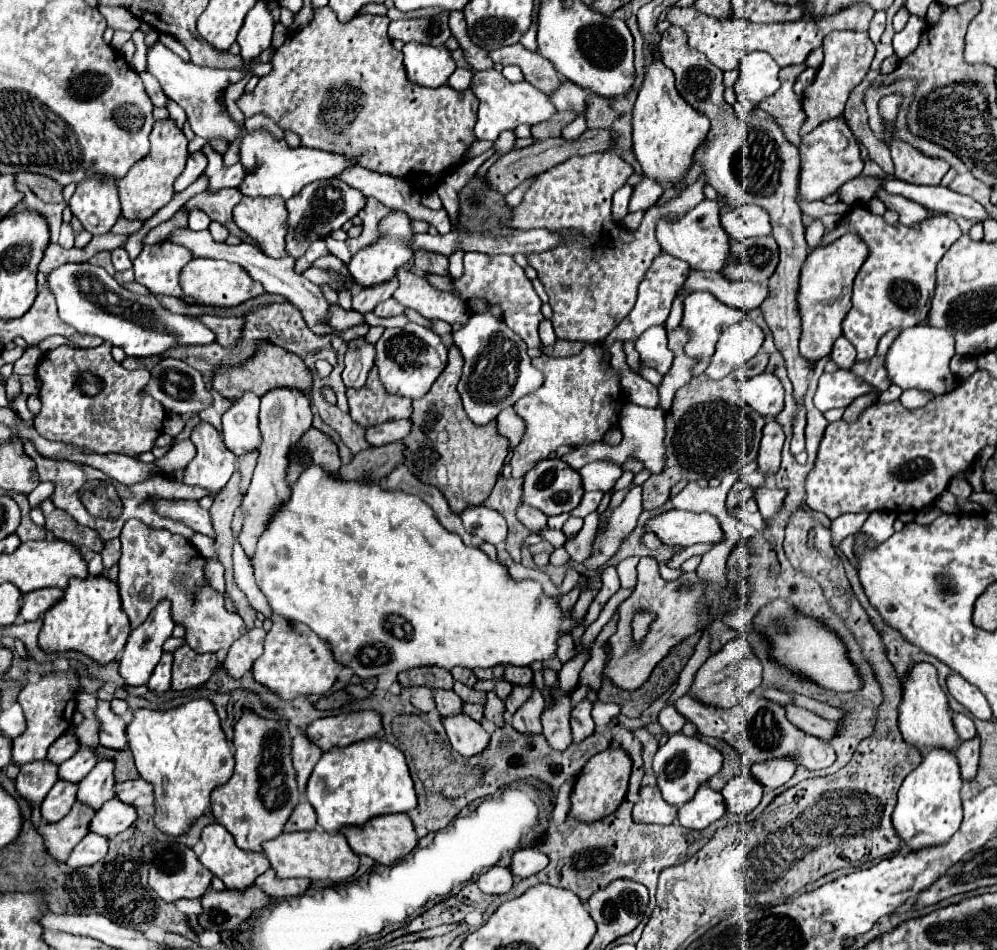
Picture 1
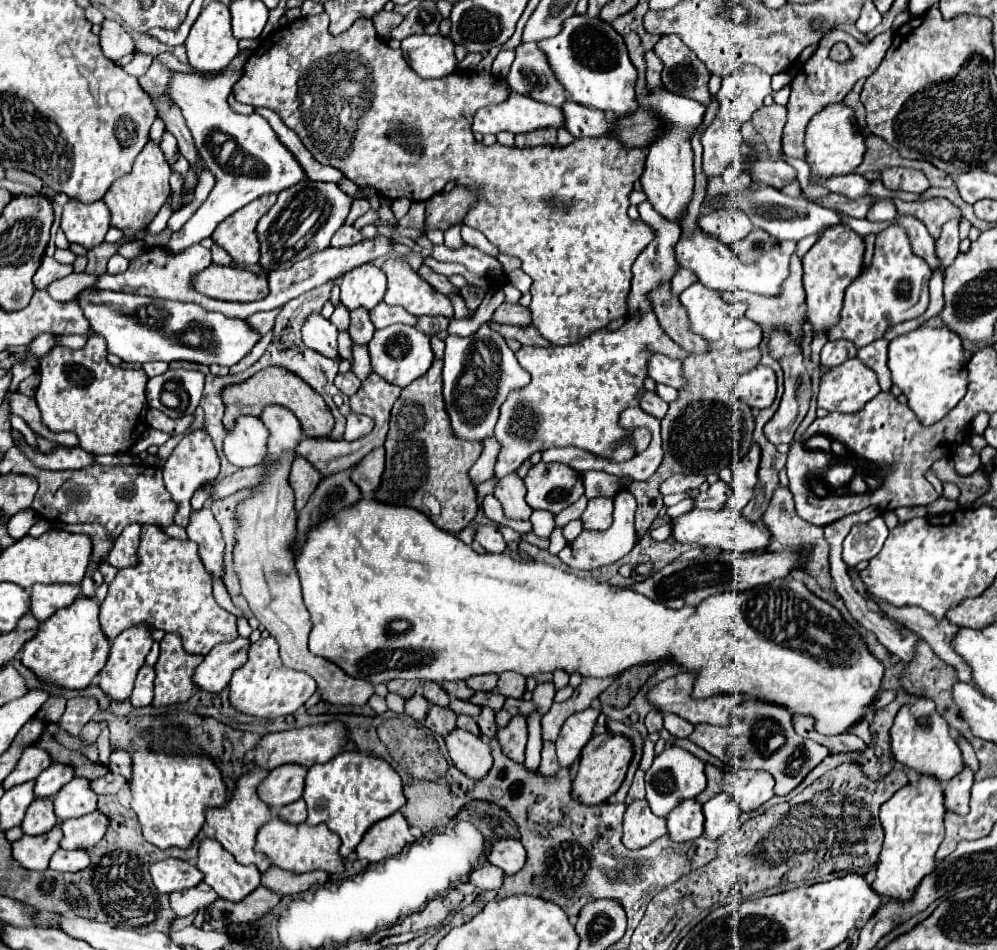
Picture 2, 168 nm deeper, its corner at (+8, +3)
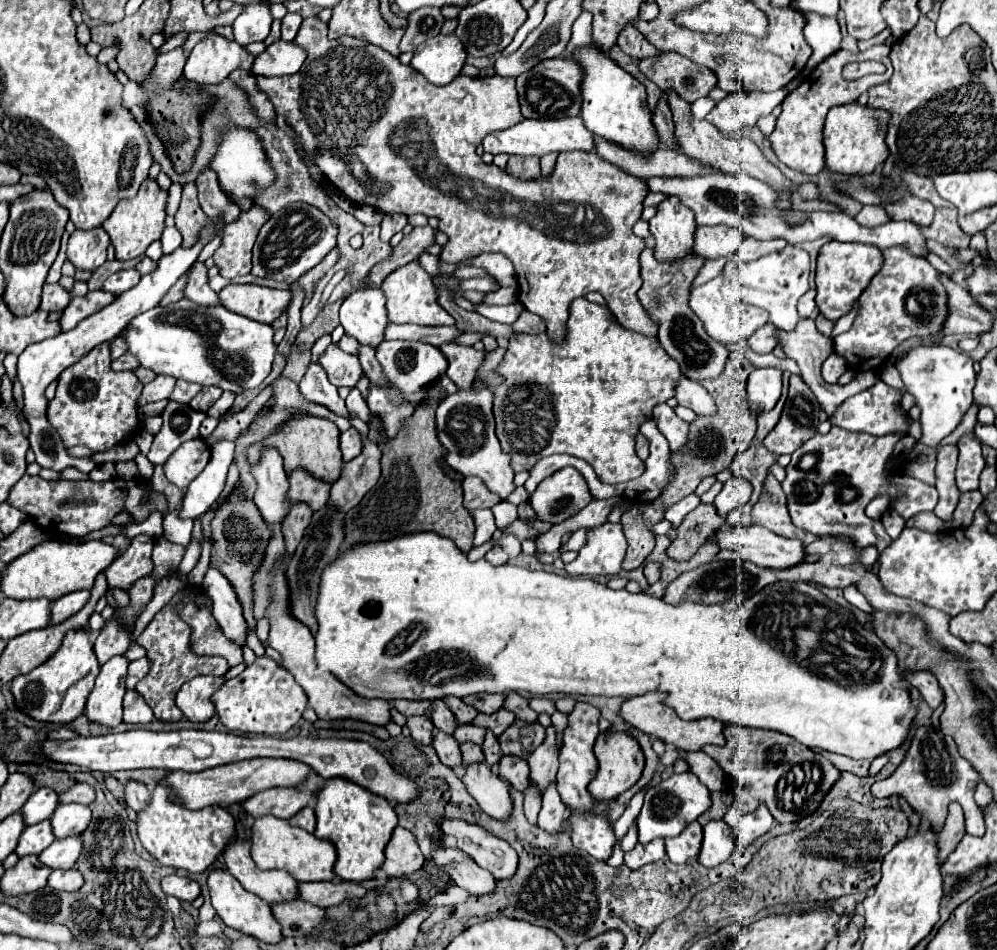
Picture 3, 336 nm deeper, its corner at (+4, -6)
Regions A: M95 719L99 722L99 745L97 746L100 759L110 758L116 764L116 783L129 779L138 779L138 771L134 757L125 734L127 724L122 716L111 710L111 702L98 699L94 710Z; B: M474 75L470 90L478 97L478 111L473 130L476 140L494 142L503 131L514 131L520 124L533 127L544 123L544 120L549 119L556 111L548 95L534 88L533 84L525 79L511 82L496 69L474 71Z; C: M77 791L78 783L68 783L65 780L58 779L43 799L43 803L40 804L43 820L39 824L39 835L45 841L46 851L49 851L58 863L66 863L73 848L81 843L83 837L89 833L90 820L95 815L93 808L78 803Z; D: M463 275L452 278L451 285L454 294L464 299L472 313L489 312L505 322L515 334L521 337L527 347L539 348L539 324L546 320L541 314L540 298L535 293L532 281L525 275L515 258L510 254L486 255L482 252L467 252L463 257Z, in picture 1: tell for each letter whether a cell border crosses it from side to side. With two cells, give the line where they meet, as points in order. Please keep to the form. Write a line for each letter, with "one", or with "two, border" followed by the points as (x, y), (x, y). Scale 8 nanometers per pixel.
A: two, border (99, 745), (118, 749), (127, 747)
B: one
C: two, border (76, 800), (68, 812), (57, 821), (47, 822), (43, 820)
D: one

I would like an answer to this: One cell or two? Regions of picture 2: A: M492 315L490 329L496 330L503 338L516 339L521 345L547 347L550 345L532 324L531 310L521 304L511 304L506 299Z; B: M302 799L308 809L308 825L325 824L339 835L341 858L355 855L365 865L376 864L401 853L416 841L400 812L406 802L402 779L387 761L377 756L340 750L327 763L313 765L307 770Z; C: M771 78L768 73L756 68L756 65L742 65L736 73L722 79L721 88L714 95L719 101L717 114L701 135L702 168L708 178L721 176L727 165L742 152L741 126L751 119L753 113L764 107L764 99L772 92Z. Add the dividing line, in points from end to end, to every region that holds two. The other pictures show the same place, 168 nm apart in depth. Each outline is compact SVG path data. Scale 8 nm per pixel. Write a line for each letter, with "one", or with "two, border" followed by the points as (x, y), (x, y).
A: two, border (492, 320), (515, 325), (531, 324)
B: two, border (399, 811), (397, 810), (376, 822), (356, 845), (353, 851), (354, 854)
C: one

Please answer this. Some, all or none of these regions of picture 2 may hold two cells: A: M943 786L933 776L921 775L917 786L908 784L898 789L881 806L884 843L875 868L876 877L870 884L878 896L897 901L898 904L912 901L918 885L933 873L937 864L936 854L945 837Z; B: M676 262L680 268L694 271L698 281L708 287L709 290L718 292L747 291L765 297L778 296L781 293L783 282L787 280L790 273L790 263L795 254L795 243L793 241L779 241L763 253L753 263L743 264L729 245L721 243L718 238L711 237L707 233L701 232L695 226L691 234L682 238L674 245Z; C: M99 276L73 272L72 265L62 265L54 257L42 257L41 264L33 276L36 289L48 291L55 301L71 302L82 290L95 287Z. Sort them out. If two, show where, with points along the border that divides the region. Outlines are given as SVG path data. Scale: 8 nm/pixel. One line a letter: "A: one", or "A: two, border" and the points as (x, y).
A: one
B: one
C: two, border (72, 272), (54, 280), (45, 289)

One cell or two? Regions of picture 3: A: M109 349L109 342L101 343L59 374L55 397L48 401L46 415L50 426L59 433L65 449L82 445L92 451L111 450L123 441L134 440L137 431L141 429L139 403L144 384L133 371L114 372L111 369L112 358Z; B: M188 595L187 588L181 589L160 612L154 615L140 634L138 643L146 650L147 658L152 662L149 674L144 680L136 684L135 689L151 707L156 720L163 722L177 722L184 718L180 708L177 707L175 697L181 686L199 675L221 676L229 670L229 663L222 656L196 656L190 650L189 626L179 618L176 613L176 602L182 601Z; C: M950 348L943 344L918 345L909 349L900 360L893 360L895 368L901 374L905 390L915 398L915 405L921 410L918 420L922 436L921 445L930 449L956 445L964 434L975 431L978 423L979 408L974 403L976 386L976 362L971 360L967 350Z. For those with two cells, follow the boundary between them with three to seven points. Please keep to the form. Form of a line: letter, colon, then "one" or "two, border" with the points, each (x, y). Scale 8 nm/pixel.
A: one
B: one
C: two, border (973, 402), (964, 412), (958, 424), (940, 442), (940, 446)

